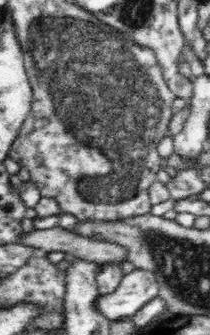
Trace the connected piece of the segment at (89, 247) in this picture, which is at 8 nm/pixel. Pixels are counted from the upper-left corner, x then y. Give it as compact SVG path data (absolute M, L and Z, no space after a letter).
M60 226L43 230L34 228L31 232L22 232L17 236L16 241L42 250L45 254L65 252L67 255L76 256L98 265L110 262L121 263L127 258L126 249L118 243L80 236Z

